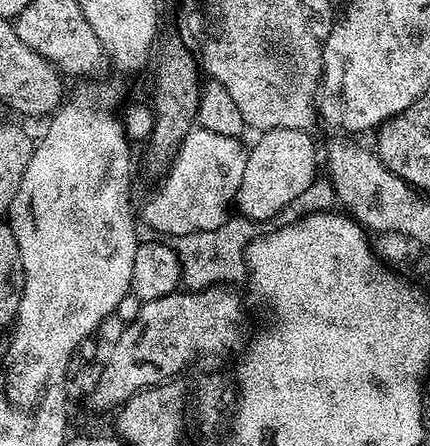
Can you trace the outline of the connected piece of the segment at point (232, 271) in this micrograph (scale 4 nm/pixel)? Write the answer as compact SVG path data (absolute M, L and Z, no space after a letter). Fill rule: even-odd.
M228 219L228 221L223 224L221 227L217 227L213 231L197 231L196 233L190 233L189 235L185 235L184 237L178 238L174 242L173 248L176 253L179 254L179 262L181 263L181 285L184 290L187 291L198 291L200 289L208 289L210 285L226 285L228 287L238 286L238 281L241 282L245 277L245 254L247 252L248 245L251 244L252 241L255 240L257 236L257 225L256 222L246 220L246 219L238 219L239 221L235 221L235 219Z

